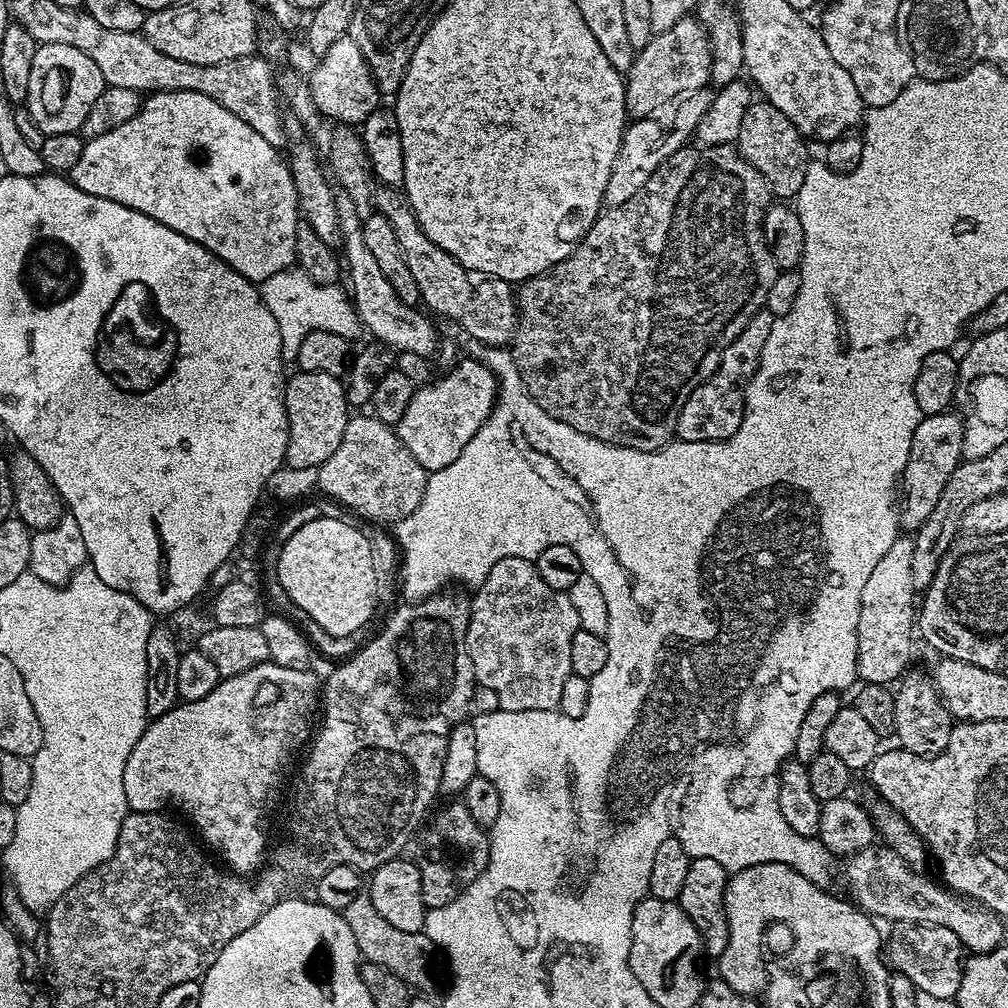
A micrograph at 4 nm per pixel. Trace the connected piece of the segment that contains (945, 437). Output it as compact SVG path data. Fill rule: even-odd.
M955 411L939 412L923 417L918 422L918 430L914 430L914 438L910 442L910 458L906 458L902 477L904 505L901 503L898 508L898 524L905 533L915 533L924 519L934 511L946 482L950 482L950 474L954 474L956 467L962 462L963 441L962 425Z

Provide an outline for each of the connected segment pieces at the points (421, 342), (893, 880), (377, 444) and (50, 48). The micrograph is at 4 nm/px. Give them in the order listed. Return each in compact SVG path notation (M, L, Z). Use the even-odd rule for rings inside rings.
M351 203L340 204L340 230L342 249L344 248L342 260L346 265L346 280L348 276L352 283L350 299L356 305L361 325L372 335L369 337L373 341L383 344L385 348L393 349L397 353L410 351L427 358L435 357L438 352L438 339L436 340L436 328L432 325L433 317L425 314L419 307L402 302L402 298L394 294L394 286L390 286L386 274L382 274L374 254L366 246L366 238L362 238L362 216L355 210L357 211Z
M873 846L855 852L843 861L844 880L852 887L851 899L861 911L881 921L905 920L946 926L946 930L954 930L954 934L958 934L961 945L972 954L992 952L1005 943L1006 924L995 912L977 906L973 901L951 890L946 890L943 883L935 884L930 877L923 876L920 870L914 870L913 865L907 864L892 848L878 848Z
M371 414L365 416L353 415L346 426L346 434L342 434L342 442L338 442L338 450L326 458L326 462L321 464L317 474L316 482L319 491L324 491L332 500L337 500L340 504L345 504L352 512L357 512L364 520L372 520L376 526L395 526L402 518L414 514L418 510L418 502L422 502L422 494L426 494L428 477L430 473L424 469L406 450L406 446L396 436L395 431L389 425L384 424Z
M41 44L34 54L34 66L30 66L26 109L45 136L80 132L86 114L90 114L90 106L94 106L94 98L98 98L105 87L98 66L94 66L82 50L61 44Z

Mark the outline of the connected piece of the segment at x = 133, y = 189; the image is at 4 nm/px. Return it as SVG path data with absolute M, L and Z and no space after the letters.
M154 92L151 93L143 101L142 107L138 110L138 114L134 114L134 118L130 118L130 122L125 122L124 125L118 126L118 130L110 130L110 134L102 134L98 138L87 141L82 150L82 158L78 162L78 166L74 166L74 170L70 174L72 183L76 184L80 190L86 190L86 194L94 194L98 198L110 198L110 202L122 202L122 206L130 206L134 210L138 210L142 214L146 214L150 218L154 218L158 222L162 222L162 226L170 226L170 230L178 230L178 234L186 234L186 238L190 238L194 242L198 242L202 246L210 249L215 256L222 258L234 270L238 270L238 274L242 274L248 280L259 282L270 278L272 274L278 274L293 267L296 260L296 225L301 223L302 217L300 214L300 203L296 197L294 190L294 178L290 175L287 167L282 166L282 156L274 146L270 146L270 142L264 141L262 134L258 134L258 130L254 130L250 126L246 126L246 122L242 122L242 118L238 118L238 114L234 114L230 110L226 110L226 106L218 106L218 102L213 98L206 97L204 94L194 92Z

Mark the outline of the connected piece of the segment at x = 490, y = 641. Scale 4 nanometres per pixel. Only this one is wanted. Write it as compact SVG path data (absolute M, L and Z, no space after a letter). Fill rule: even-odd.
M502 558L502 562L494 565L490 570L490 574L486 574L486 578L475 589L475 592L476 597L473 595L470 600L472 613L468 619L468 629L466 630L466 646L470 654L475 683L486 690L494 690L494 694L498 694L500 707L505 712L538 710L539 712L551 713L553 710L559 709L560 699L562 698L562 686L566 683L566 678L572 675L572 667L570 666L570 641L573 640L574 634L581 629L578 613L574 610L569 593L550 590L550 586L546 586L546 582L542 582L535 563L530 560L523 560L522 558Z

